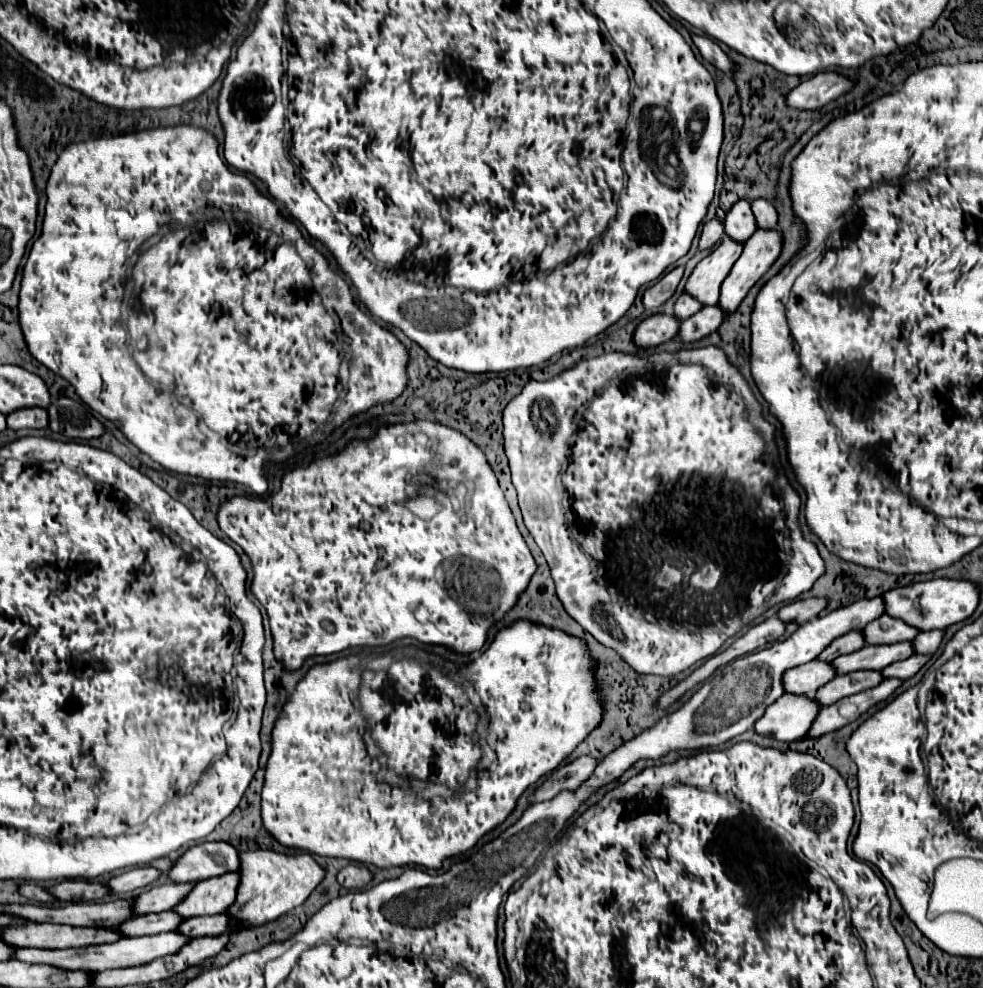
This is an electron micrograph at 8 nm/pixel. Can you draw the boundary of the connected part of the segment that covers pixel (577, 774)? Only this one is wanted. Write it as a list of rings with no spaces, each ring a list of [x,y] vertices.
[[[580,756],[560,768],[556,768],[554,772],[550,772],[546,776],[546,780],[534,788],[532,796],[528,798],[528,804],[536,804],[542,800],[552,800],[554,796],[558,796],[562,790],[578,790],[588,778],[590,774],[594,774],[594,768],[598,766],[598,760],[592,756]]]

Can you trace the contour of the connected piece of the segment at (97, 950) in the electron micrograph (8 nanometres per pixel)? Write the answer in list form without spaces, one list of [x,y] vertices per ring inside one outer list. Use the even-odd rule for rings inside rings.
[[[172,930],[168,934],[154,934],[154,936],[140,936],[140,938],[122,938],[120,942],[112,944],[98,944],[98,946],[84,946],[84,948],[66,948],[66,950],[44,950],[44,948],[20,948],[16,952],[16,960],[30,962],[30,964],[50,964],[66,970],[112,970],[112,968],[128,968],[128,966],[142,966],[156,958],[164,958],[168,954],[176,954],[184,942],[192,938],[182,934],[180,930]]]

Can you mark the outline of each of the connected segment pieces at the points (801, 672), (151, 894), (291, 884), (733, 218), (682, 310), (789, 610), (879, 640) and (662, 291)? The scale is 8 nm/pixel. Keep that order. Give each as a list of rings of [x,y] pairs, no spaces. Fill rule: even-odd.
[[[814,660],[814,662],[788,670],[784,674],[784,688],[786,688],[786,692],[792,692],[792,694],[812,696],[812,694],[816,694],[816,690],[820,686],[828,684],[836,676],[838,674],[830,662]]]
[[[174,882],[154,886],[148,892],[142,892],[136,896],[136,914],[150,914],[150,912],[164,912],[164,910],[174,910],[184,900],[184,894],[188,894],[192,886],[176,886]]]
[[[256,850],[240,854],[240,888],[236,902],[228,912],[240,918],[242,926],[260,926],[298,908],[324,880],[324,868],[308,854],[280,854],[274,850]]]
[[[738,200],[732,210],[726,214],[724,230],[726,236],[736,238],[738,242],[746,242],[756,232],[756,218],[752,218],[752,208],[748,200]]]
[[[682,294],[678,300],[676,300],[676,306],[674,306],[674,316],[678,320],[686,320],[690,318],[692,314],[696,314],[700,310],[700,302],[696,302],[690,294]]]
[[[806,598],[806,600],[796,600],[788,606],[784,606],[778,612],[778,618],[784,622],[796,622],[796,624],[804,624],[812,618],[816,618],[824,608],[828,606],[826,598]]]
[[[880,616],[878,620],[870,622],[862,632],[866,644],[896,644],[896,642],[912,640],[916,638],[916,634],[920,634],[920,630],[912,630],[912,626],[892,616]]]
[[[676,266],[672,268],[662,280],[658,280],[654,286],[650,286],[646,292],[644,292],[644,308],[646,310],[652,310],[652,308],[658,308],[662,306],[668,298],[672,298],[672,294],[676,292],[680,280],[682,280],[682,274],[684,274],[684,266]]]

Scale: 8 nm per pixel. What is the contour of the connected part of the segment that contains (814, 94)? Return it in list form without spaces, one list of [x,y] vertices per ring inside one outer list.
[[[820,72],[814,78],[798,84],[786,98],[788,106],[800,110],[816,110],[824,104],[848,94],[854,82],[840,72]]]

